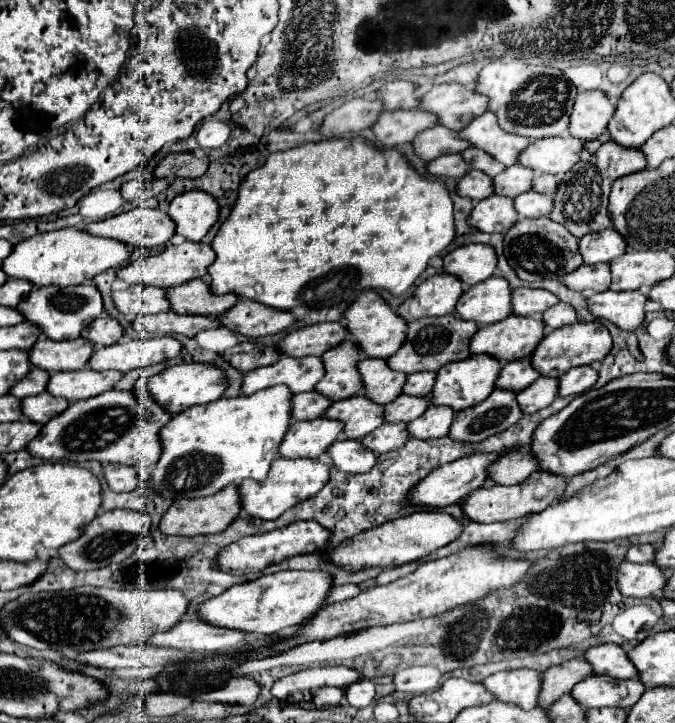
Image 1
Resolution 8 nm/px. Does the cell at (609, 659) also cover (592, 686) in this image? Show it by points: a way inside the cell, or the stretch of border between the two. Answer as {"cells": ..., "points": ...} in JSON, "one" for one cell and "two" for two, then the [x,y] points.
{"cells":"two","points":[[593,673],[598,676],[611,676],[612,678],[617,678],[618,680],[637,679]]}

